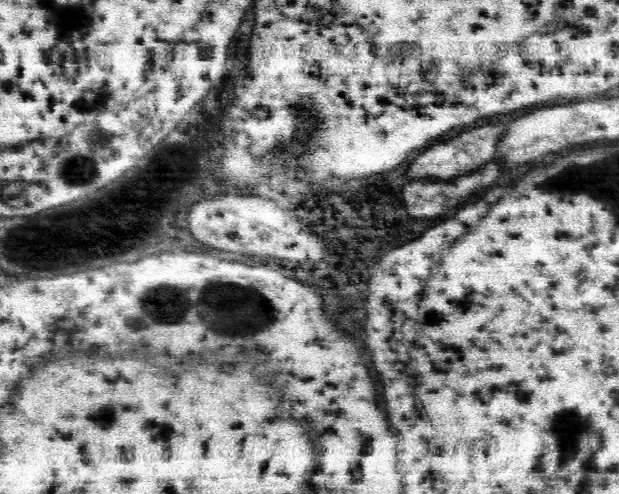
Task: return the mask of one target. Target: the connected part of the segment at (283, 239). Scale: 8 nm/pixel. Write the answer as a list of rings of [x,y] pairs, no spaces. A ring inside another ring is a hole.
[[[216,196],[198,202],[190,212],[190,230],[198,242],[214,246],[218,250],[232,250],[258,256],[274,256],[282,260],[310,260],[318,262],[326,252],[324,242],[308,230],[308,224],[296,220],[292,214],[280,210],[272,200],[258,196]]]

